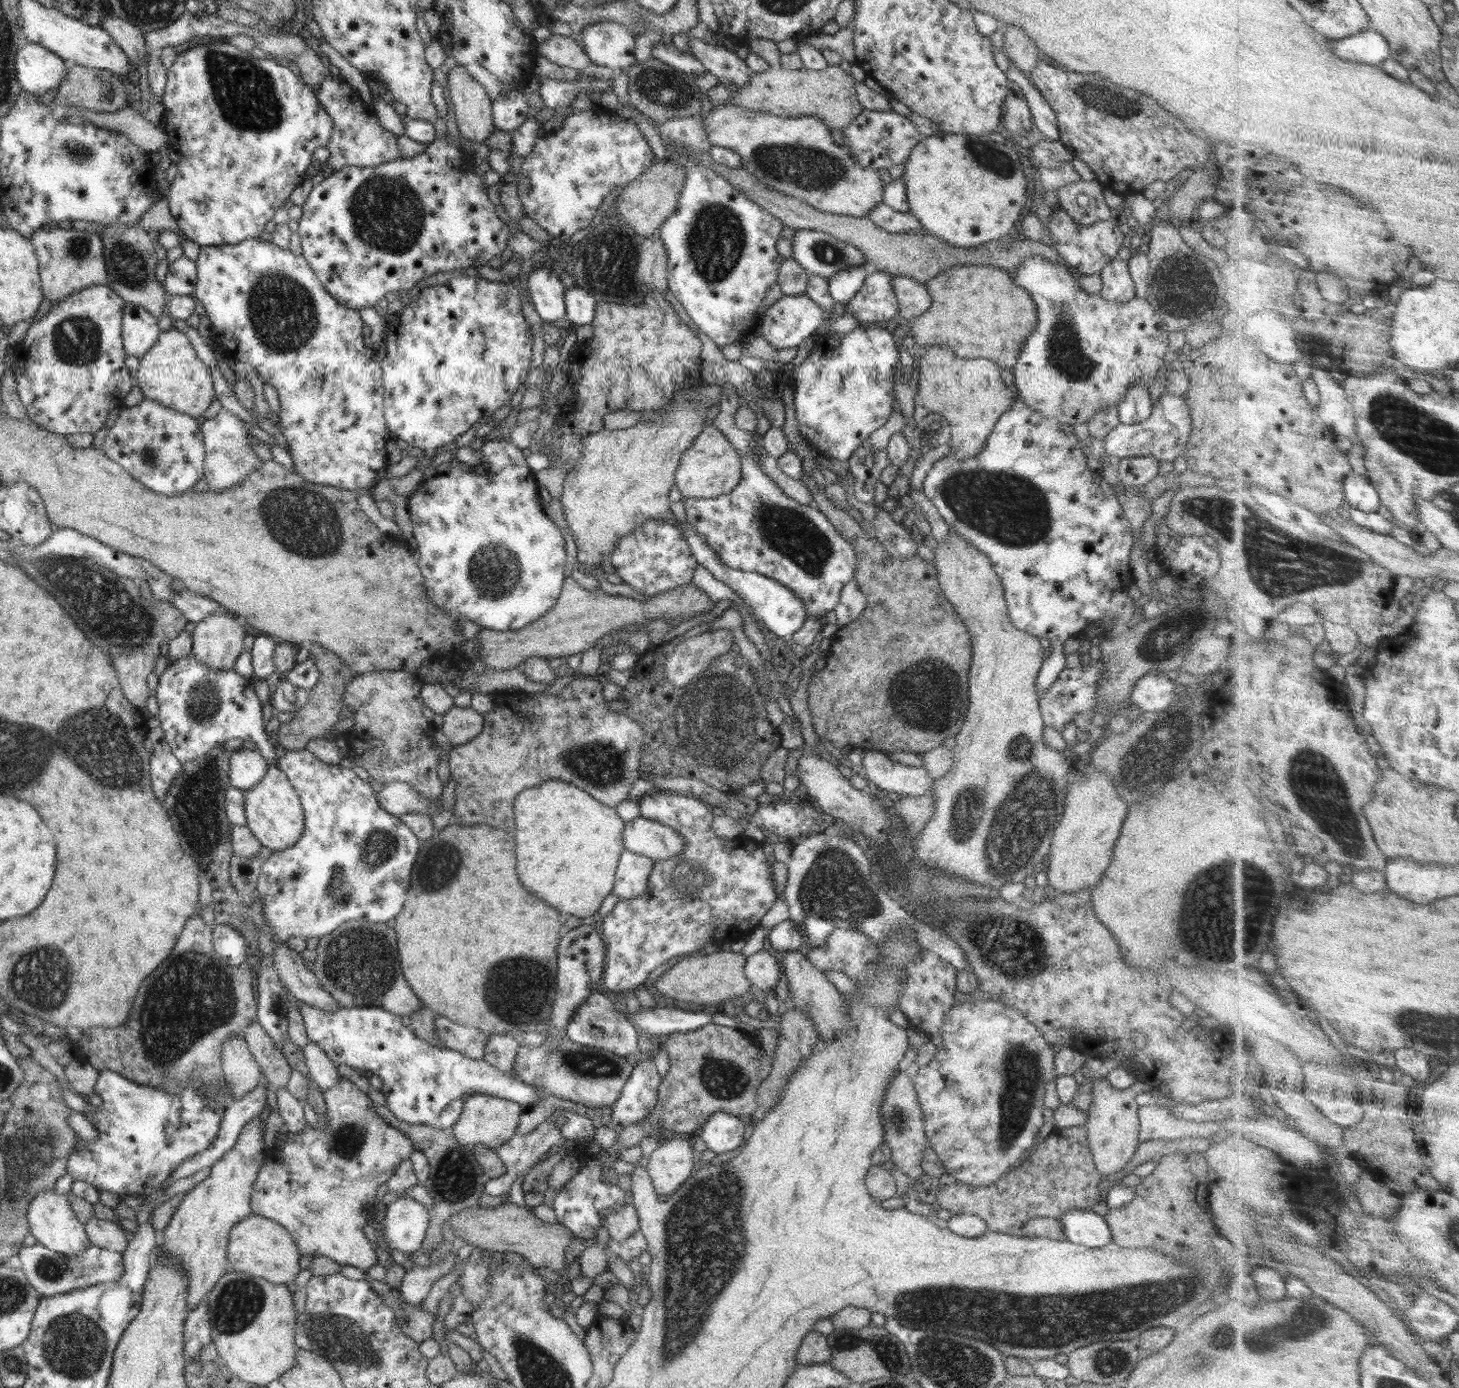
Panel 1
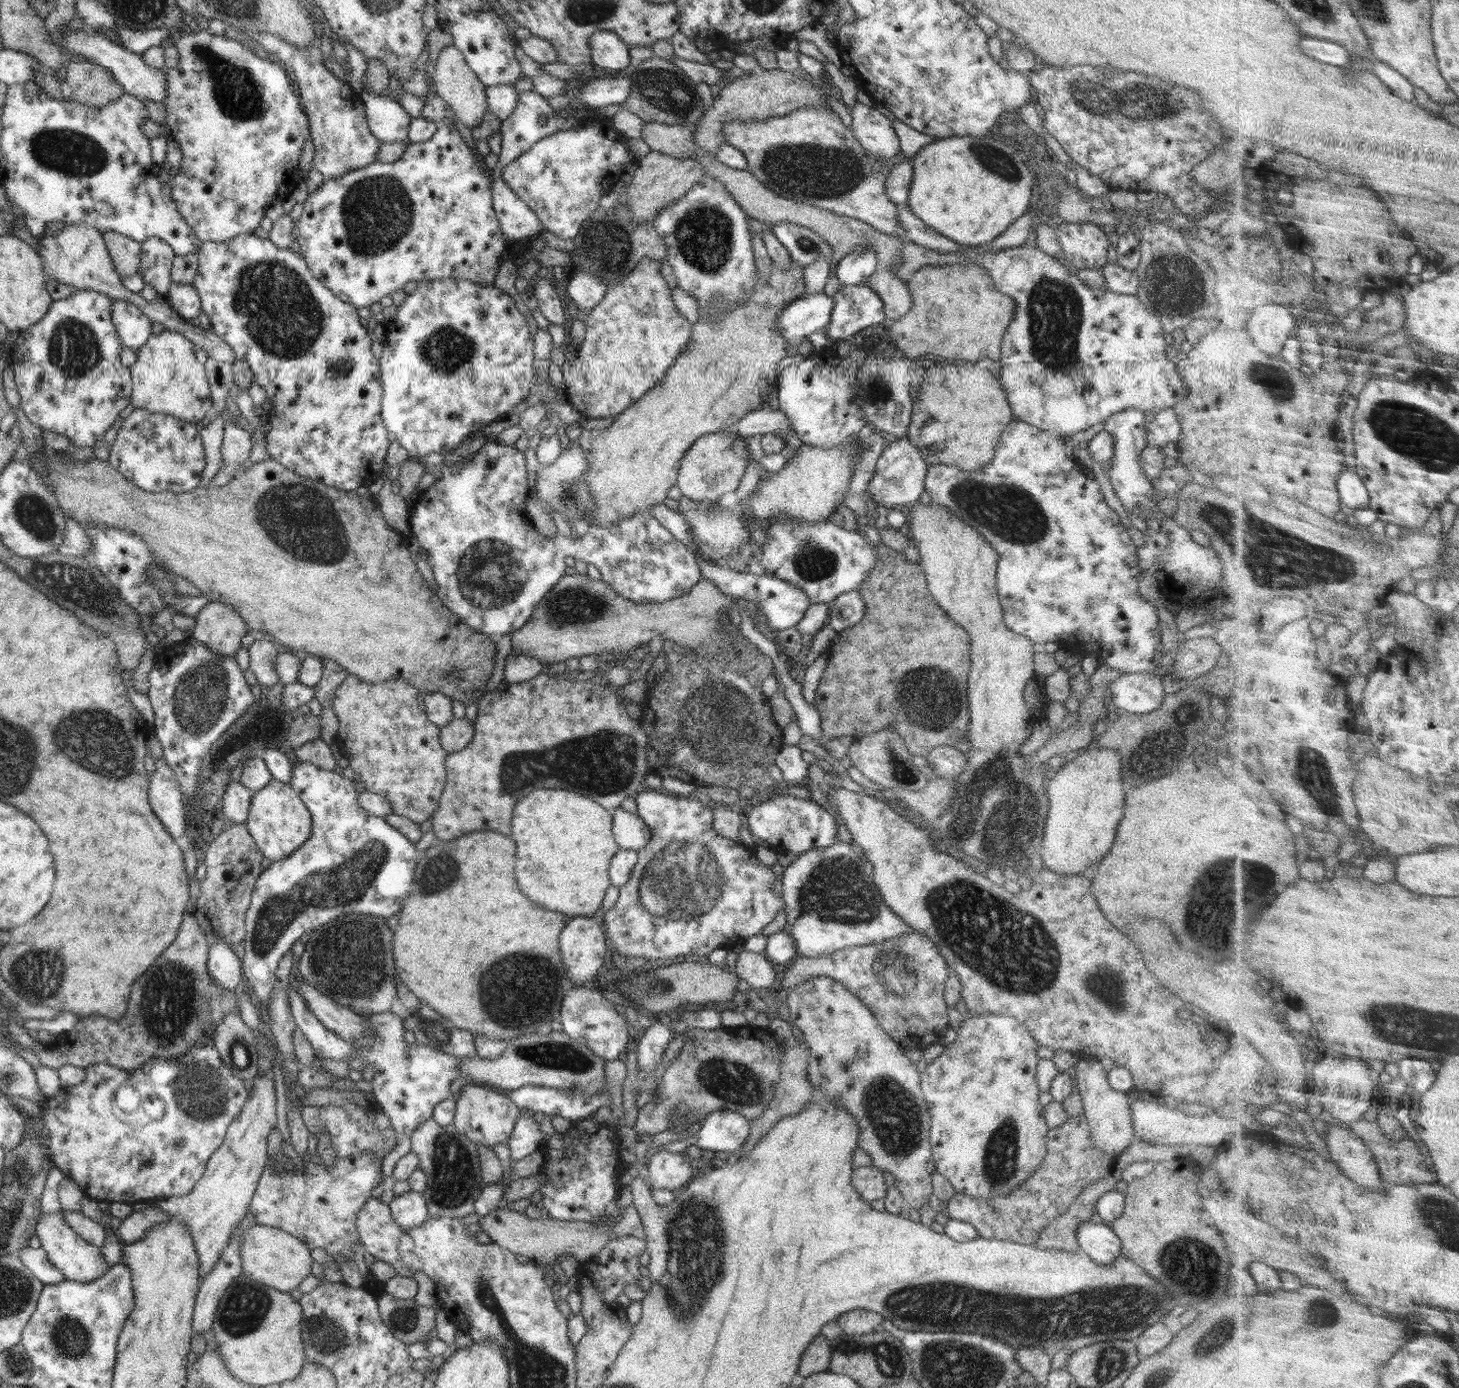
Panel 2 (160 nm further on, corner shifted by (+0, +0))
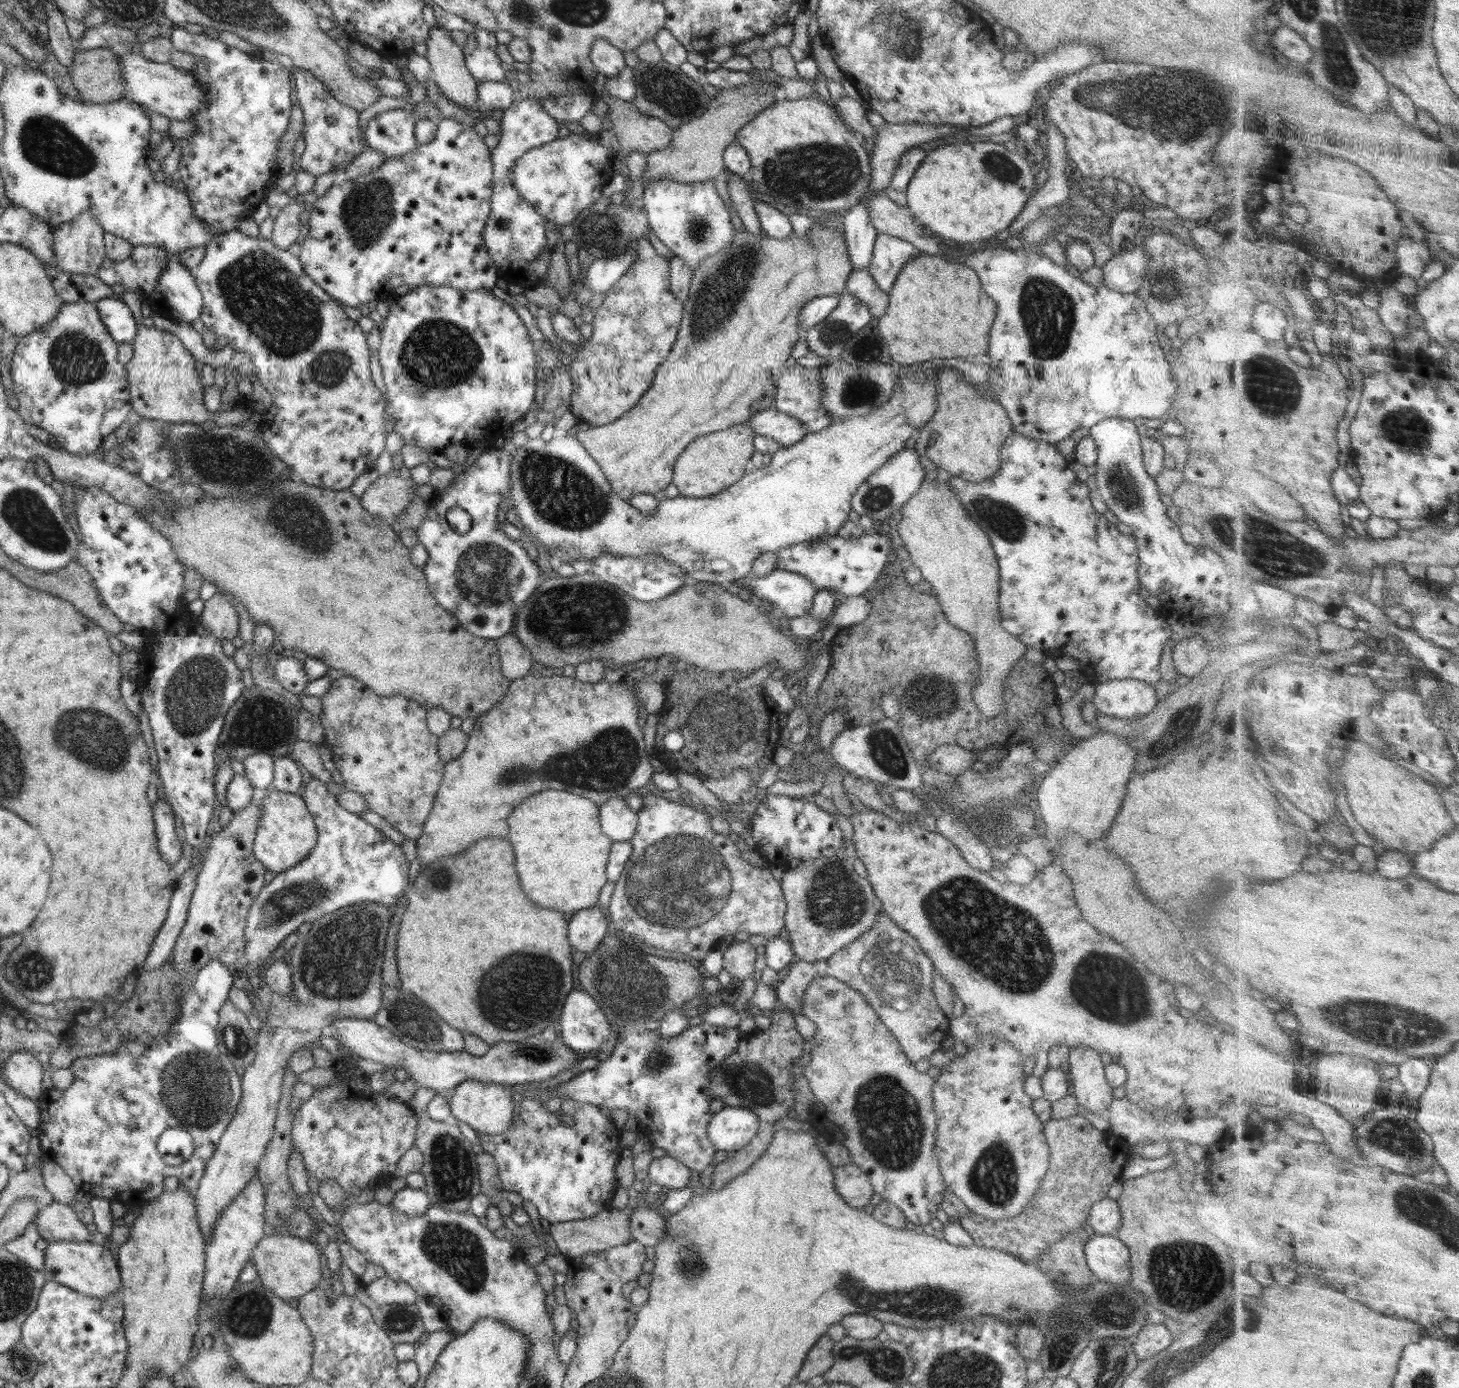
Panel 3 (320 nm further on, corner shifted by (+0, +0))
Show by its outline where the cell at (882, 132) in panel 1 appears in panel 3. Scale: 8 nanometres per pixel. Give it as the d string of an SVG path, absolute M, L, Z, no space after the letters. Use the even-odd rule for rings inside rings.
M846 95L831 103L837 109L837 113L845 124L862 140L869 142L873 138L877 129L870 125L870 122L866 119L868 108L863 102L858 102Z

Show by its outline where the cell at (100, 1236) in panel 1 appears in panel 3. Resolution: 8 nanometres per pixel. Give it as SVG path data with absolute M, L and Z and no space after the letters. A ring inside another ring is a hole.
M52 1203L37 1211L36 1228L46 1240L95 1241L93 1228L84 1224L70 1205Z

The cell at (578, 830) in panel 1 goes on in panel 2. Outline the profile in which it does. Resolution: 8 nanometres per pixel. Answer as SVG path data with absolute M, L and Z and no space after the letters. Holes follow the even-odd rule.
M536 790L536 792L530 792L528 796L524 796L522 800L516 803L514 807L514 818L512 818L512 836L514 836L514 842L516 842L516 856L518 856L518 860L516 860L516 880L518 880L520 890L522 890L532 902L538 902L538 904L542 904L542 906L548 908L548 910L556 910L556 912L569 914L569 916L572 917L596 916L597 910L601 907L606 889L610 888L610 885L612 885L609 879L610 860L612 860L612 857L619 849L612 832L611 812L602 808L602 806L594 802L594 800L586 798L581 794L568 792L568 790Z

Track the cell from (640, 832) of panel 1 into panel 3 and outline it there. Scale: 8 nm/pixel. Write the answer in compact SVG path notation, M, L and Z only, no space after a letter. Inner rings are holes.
M611 798L599 806L601 831L613 841L628 842L636 832L638 815L622 798Z

